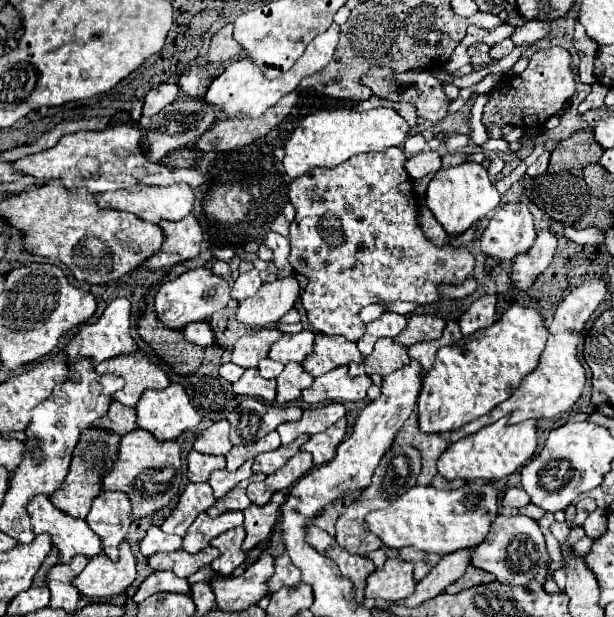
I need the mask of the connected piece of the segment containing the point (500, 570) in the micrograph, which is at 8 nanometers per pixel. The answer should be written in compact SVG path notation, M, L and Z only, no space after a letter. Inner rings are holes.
M499 515L499 517L493 521L493 527L491 527L487 539L473 551L473 561L471 561L471 565L479 567L479 569L483 569L483 571L493 573L493 575L497 577L497 581L501 581L501 583L505 583L505 585L527 585L527 583L529 583L531 579L535 579L535 575L539 573L537 567L541 567L541 565L547 567L549 563L551 563L551 559L549 559L549 553L547 553L545 535L543 535L539 523L537 523L535 519L531 519L531 517L525 517L525 515ZM519 535L525 535L525 537L531 539L531 543L533 543L533 547L535 547L535 555L537 555L537 565L535 565L535 569L531 569L531 571L527 571L527 573L517 573L517 571L513 571L511 565L509 565L509 545L511 545Z

